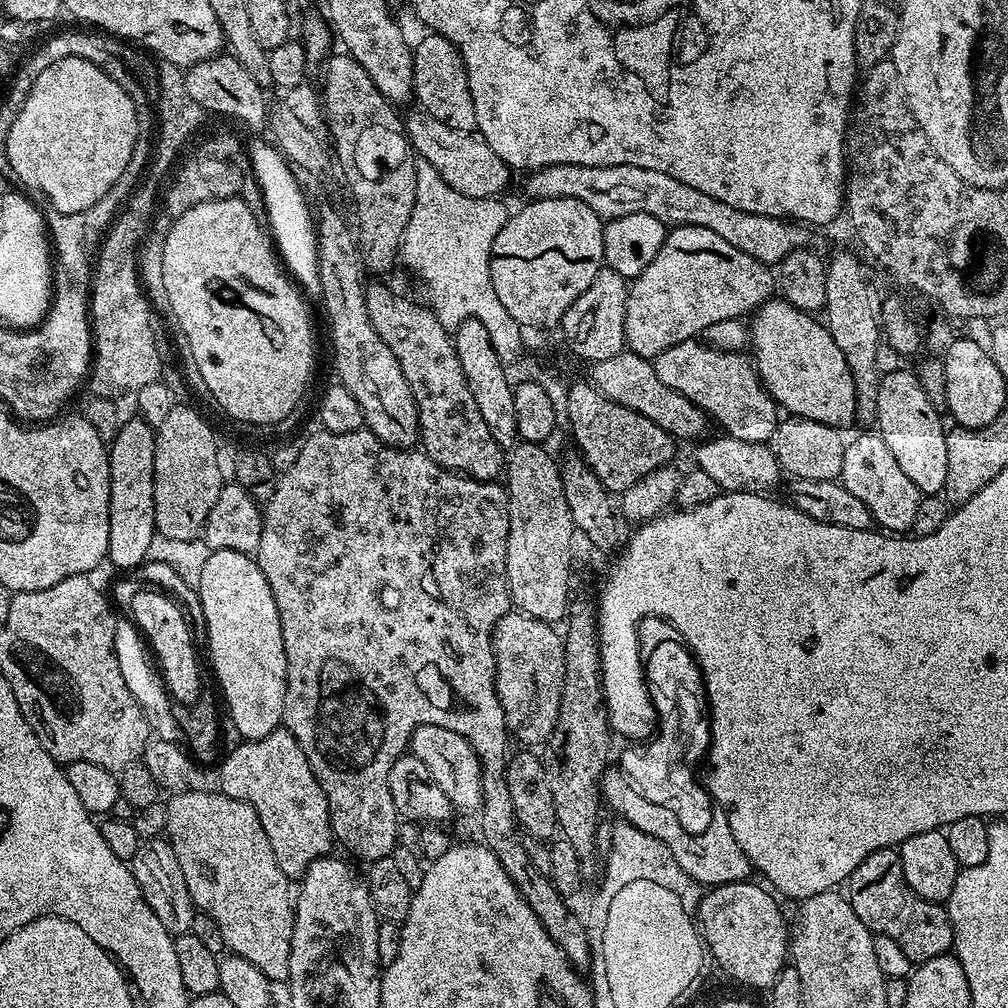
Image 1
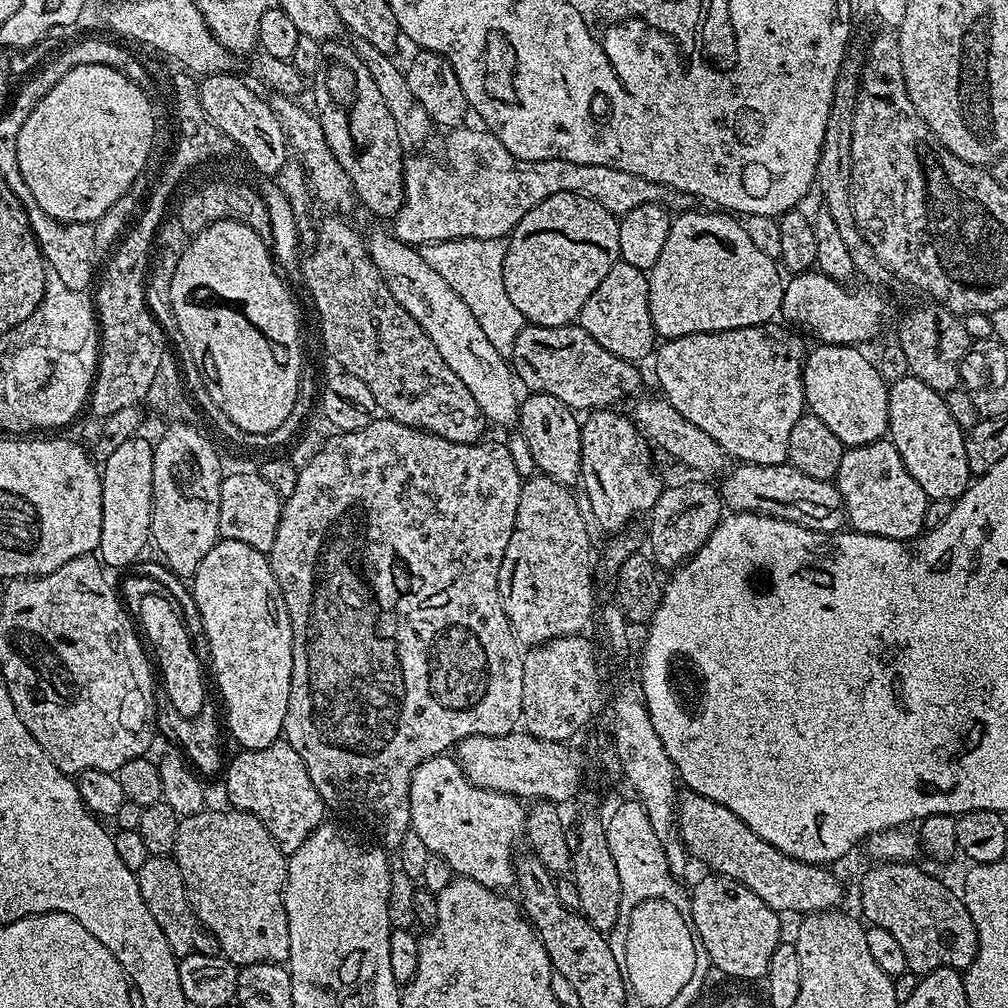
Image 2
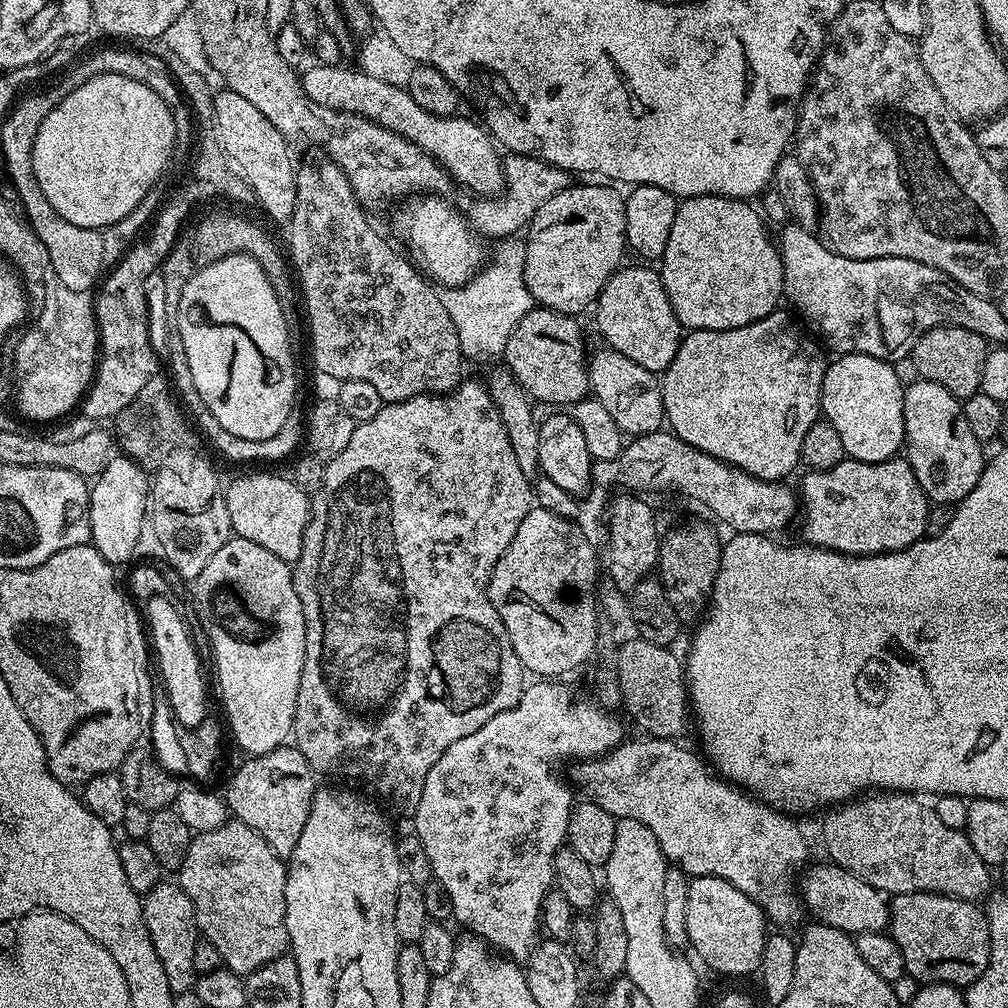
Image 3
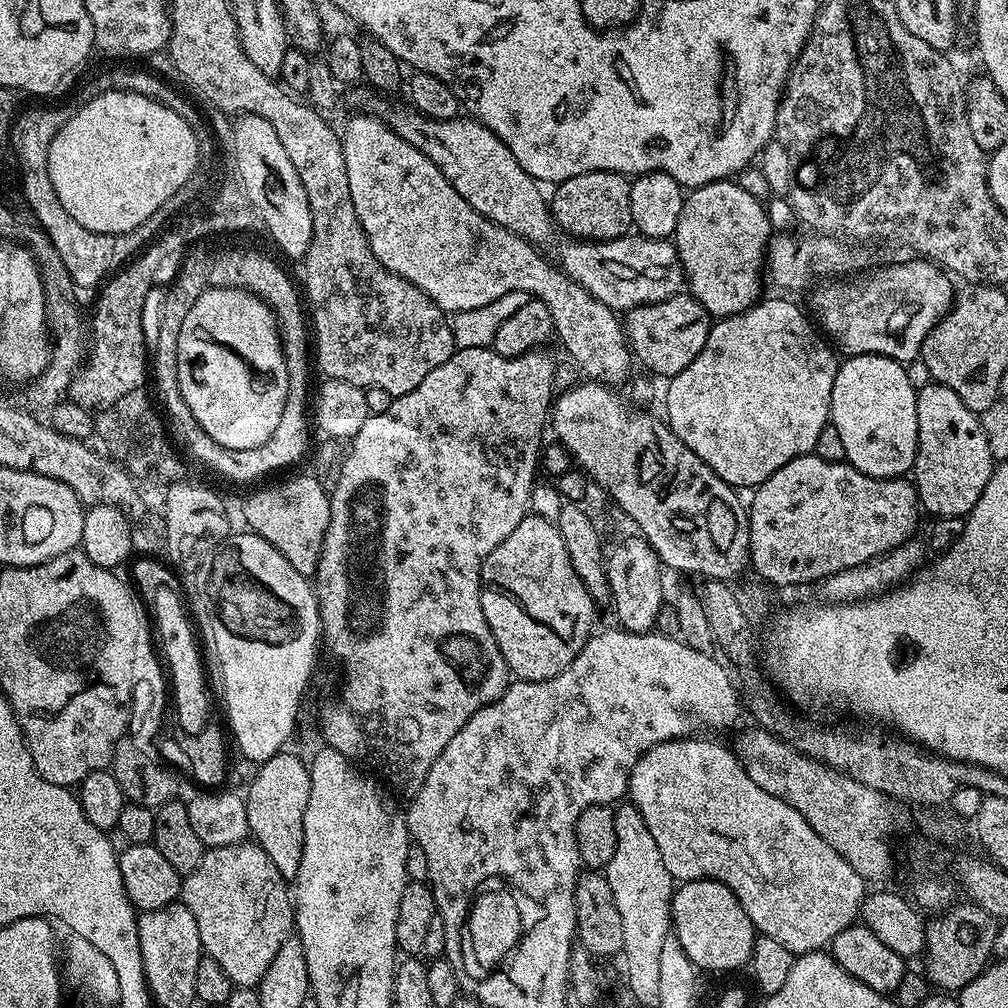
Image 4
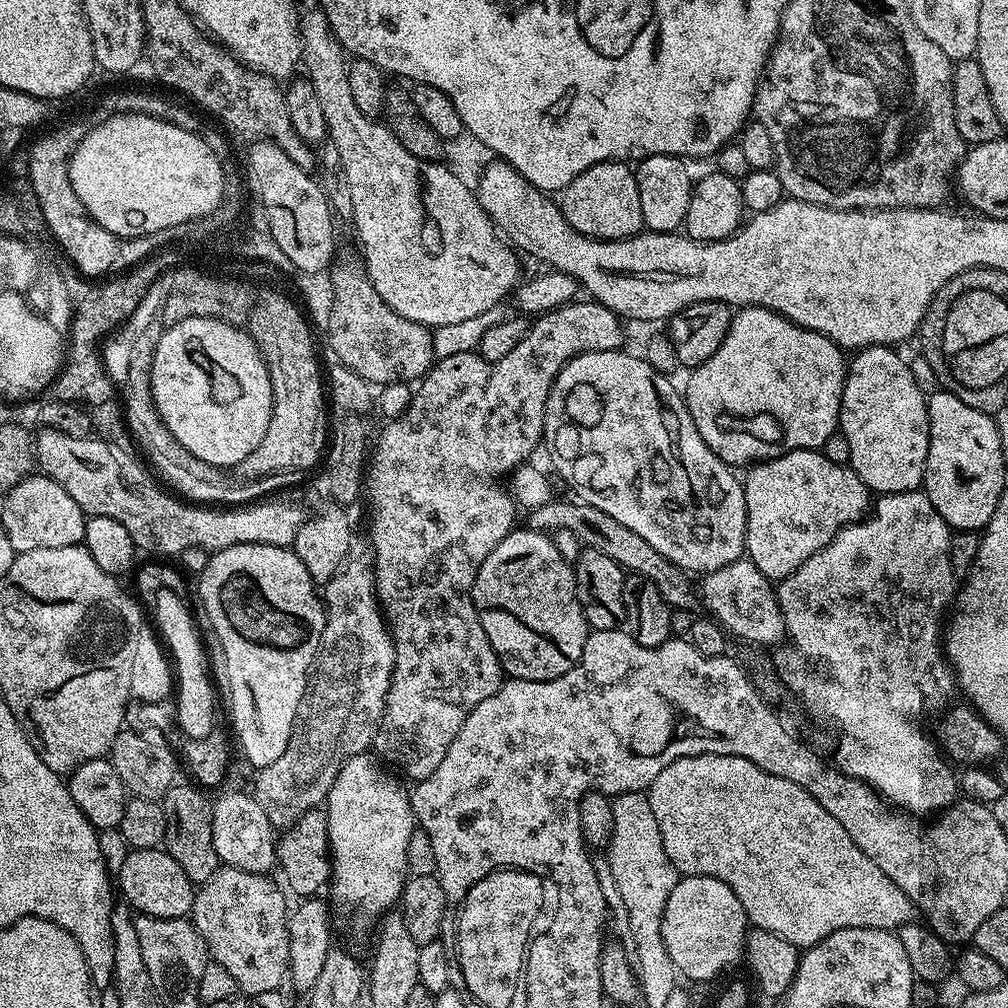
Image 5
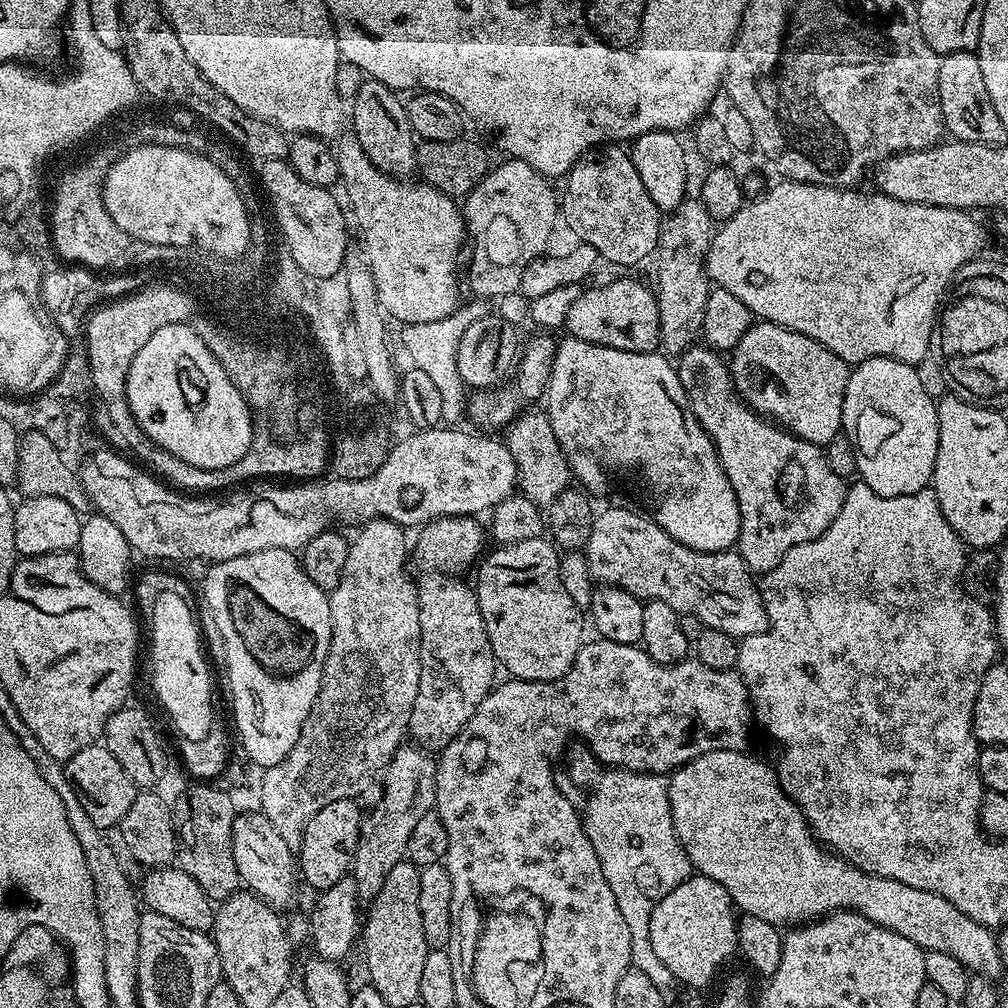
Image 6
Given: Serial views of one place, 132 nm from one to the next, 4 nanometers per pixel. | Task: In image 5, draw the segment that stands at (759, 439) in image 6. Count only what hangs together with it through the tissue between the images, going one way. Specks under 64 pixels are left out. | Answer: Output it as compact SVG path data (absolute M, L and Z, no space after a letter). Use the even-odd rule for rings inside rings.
M803 448L782 454L773 460L761 460L747 469L748 477L742 483L745 494L745 549L747 559L762 570L768 580L785 580L806 558L818 554L848 524L863 520L870 512L868 487L858 478L850 466L835 464L824 456L823 451Z

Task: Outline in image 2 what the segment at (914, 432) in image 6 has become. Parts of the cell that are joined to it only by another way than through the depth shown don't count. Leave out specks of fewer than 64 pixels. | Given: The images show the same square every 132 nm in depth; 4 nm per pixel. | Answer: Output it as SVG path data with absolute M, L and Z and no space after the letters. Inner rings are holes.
M817 343L815 345L816 349L809 351L807 353L804 362L804 403L806 405L807 411L816 415L822 420L838 436L842 444L849 448L857 448L863 444L869 444L875 440L883 440L888 436L888 389L890 387L887 380L882 378L882 374L876 368L875 363L871 359L867 360L863 356L861 349L856 346L849 346L846 344L821 344Z

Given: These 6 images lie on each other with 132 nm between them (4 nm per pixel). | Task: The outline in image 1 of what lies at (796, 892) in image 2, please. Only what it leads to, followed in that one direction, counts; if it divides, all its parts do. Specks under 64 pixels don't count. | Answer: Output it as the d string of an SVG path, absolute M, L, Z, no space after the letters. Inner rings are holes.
M605 771L602 781L603 803L607 807L609 804L620 815L623 823L633 824L638 830L658 838L670 850L670 854L674 854L674 862L678 862L678 866L682 866L682 870L686 870L686 874L690 874L690 878L697 884L701 886L734 884L747 881L751 877L748 875L753 875L753 866L734 838L730 822L726 822L724 812L716 810L706 832L695 836L687 833L674 812L668 810L658 799L651 801L644 797L623 771L612 771Z

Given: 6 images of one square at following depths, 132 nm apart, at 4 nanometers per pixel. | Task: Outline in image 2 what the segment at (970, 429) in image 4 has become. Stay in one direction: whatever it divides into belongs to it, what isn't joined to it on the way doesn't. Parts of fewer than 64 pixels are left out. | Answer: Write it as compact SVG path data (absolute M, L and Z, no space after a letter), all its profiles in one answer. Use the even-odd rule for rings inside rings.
M908 375L894 382L888 389L888 436L902 454L906 470L914 474L914 482L922 486L929 500L959 500L973 479L966 456L965 429L954 422L948 401L926 382Z

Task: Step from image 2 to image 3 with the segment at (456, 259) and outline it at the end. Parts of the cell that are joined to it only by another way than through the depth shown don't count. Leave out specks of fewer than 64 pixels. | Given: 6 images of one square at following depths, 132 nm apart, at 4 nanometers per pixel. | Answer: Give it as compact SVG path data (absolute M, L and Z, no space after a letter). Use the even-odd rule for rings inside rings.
M505 238L495 248L496 253L493 256L491 253L490 259L470 282L457 288L444 288L440 292L440 301L442 306L446 306L446 314L450 314L450 322L454 322L458 330L460 350L465 357L499 357L514 326L518 326L534 306L530 290L524 284L524 240Z

